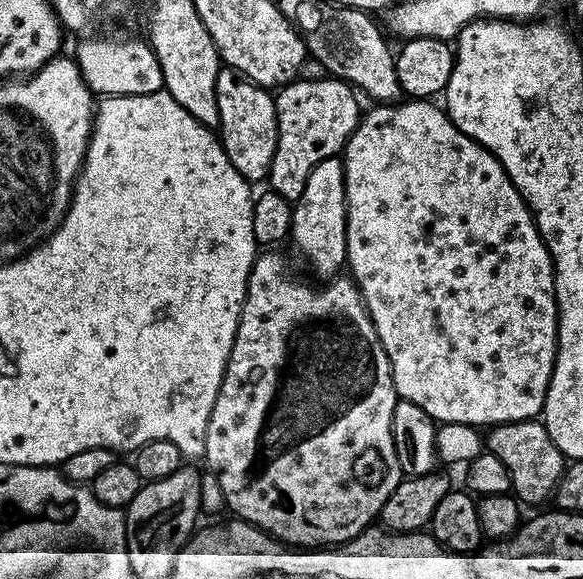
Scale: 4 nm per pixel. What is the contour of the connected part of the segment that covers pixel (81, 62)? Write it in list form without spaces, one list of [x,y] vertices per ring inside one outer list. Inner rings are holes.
[[[97,36],[94,40],[85,40],[77,48],[75,53],[77,68],[89,91],[98,97],[106,96],[138,96],[139,94],[151,94],[162,91],[163,74],[159,70],[159,62],[155,58],[153,49],[144,39],[132,40],[129,36]]]

